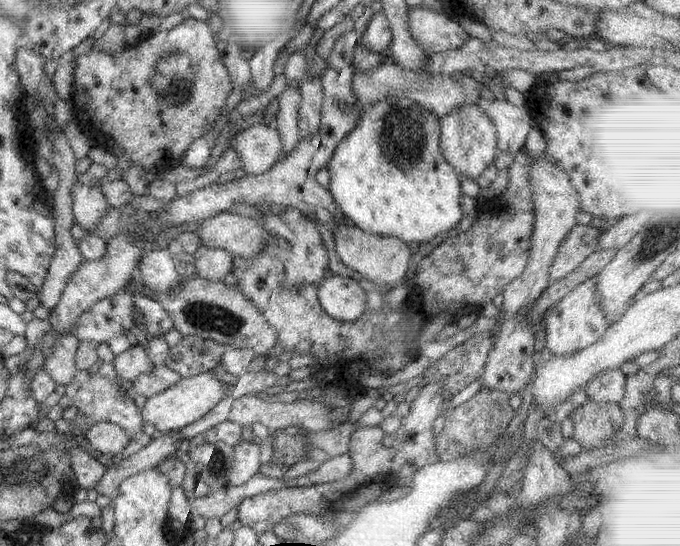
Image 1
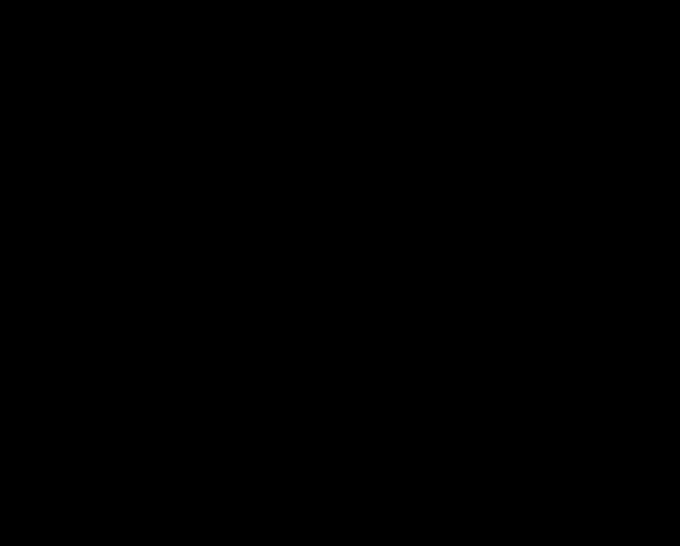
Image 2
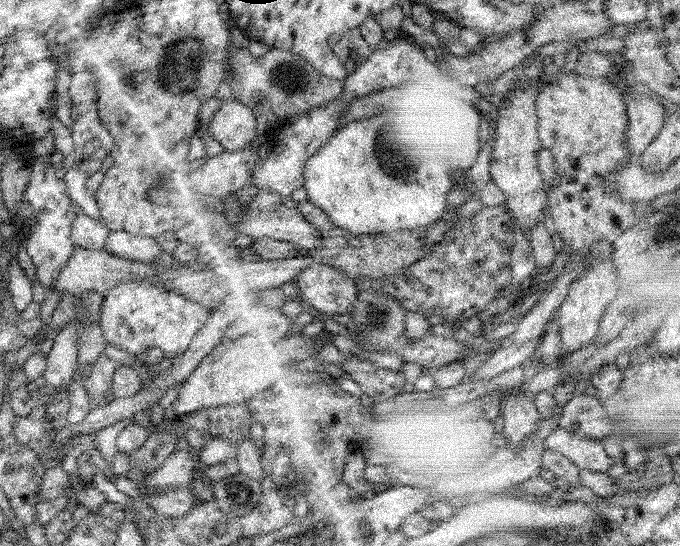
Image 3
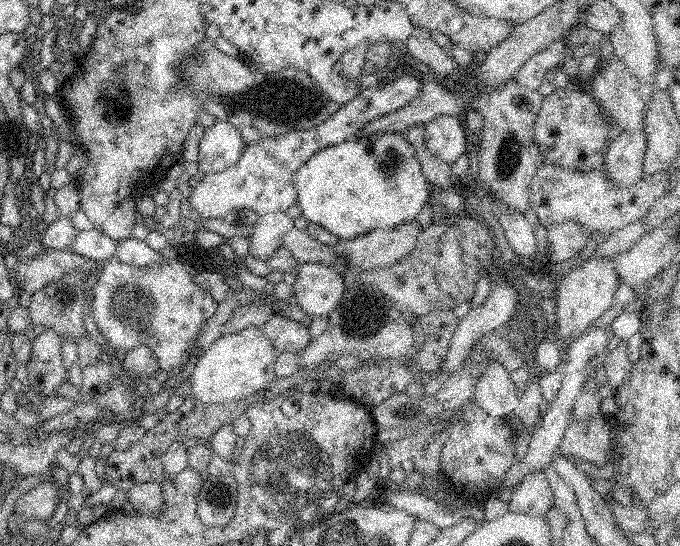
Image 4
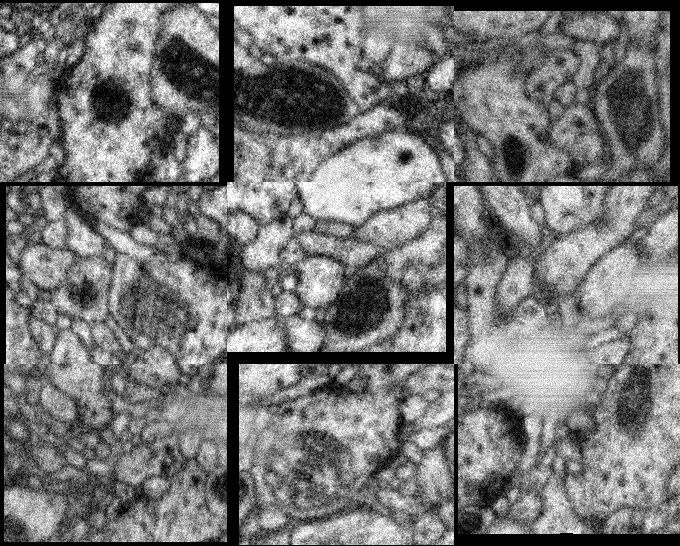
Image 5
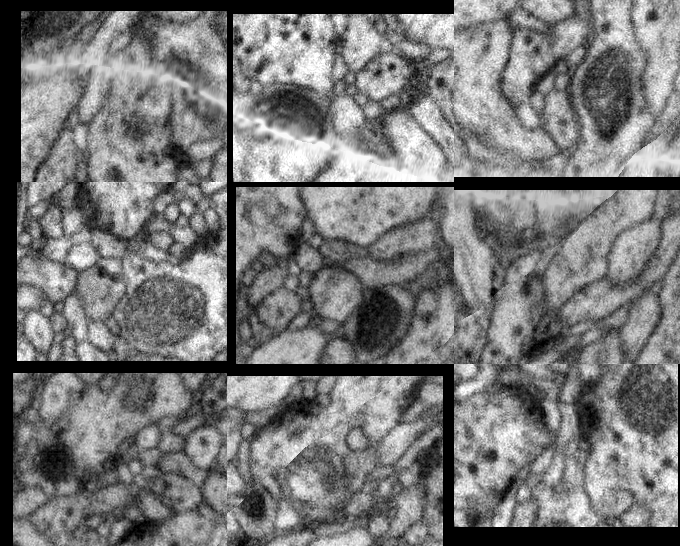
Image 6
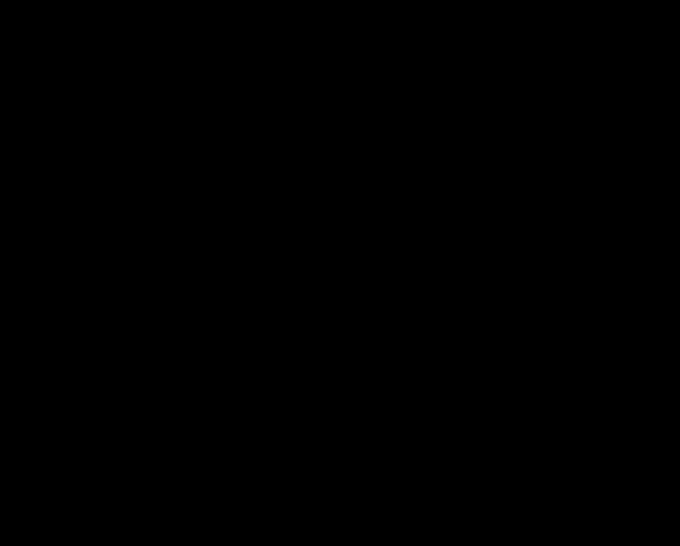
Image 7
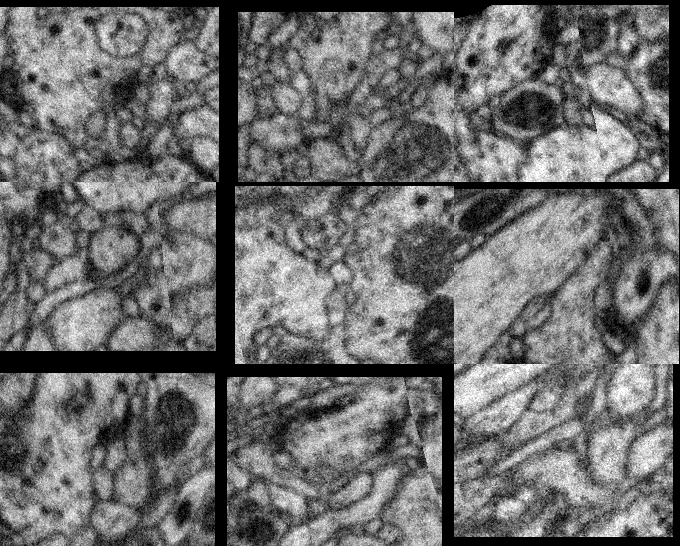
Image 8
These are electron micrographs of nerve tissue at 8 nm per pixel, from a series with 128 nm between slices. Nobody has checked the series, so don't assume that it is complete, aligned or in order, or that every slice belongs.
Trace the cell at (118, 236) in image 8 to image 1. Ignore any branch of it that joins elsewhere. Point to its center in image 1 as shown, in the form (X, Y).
(342, 298)

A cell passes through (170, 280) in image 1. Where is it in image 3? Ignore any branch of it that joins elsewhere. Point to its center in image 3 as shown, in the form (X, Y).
(142, 250)

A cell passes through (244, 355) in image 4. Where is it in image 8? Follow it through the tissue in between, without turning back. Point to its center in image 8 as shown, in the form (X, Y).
(84, 323)

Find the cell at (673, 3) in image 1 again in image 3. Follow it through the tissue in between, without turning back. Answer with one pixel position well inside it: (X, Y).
(622, 10)

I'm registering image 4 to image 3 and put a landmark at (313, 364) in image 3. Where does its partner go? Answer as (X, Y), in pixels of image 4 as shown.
(311, 376)

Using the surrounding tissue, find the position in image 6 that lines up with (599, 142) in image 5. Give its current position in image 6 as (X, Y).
(578, 126)

